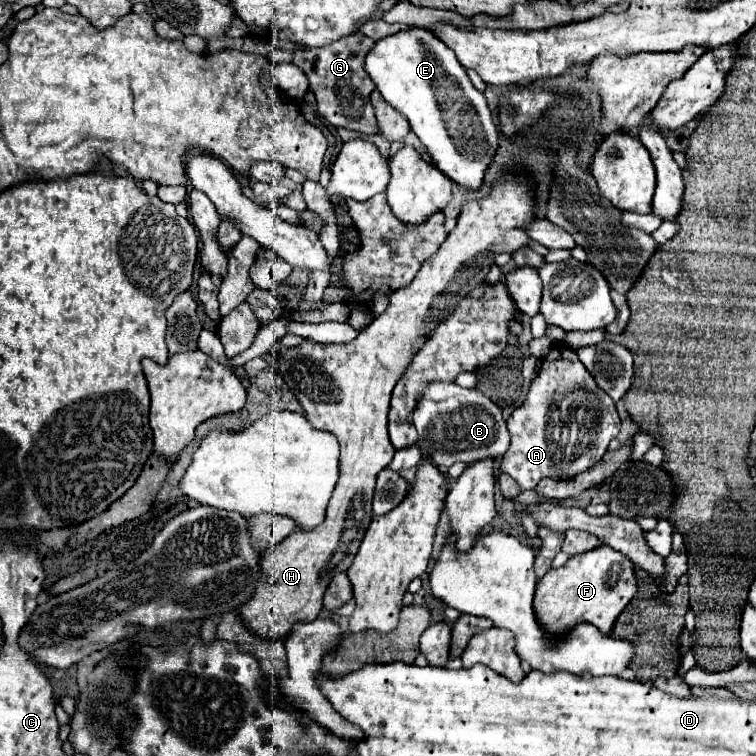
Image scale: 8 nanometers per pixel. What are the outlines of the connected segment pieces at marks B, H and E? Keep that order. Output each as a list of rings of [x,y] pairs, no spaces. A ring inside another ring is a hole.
[[[440,381],[430,383],[430,387],[424,391],[422,399],[416,405],[414,425],[416,425],[418,437],[420,437],[418,447],[424,453],[428,453],[440,469],[448,469],[456,461],[474,463],[474,461],[482,461],[486,457],[500,457],[510,447],[510,433],[508,433],[502,409],[494,401],[490,401],[484,393],[480,393],[478,389],[464,389],[464,387],[458,387],[456,383],[440,383]]]
[[[528,169],[498,171],[490,193],[462,203],[458,223],[438,253],[422,263],[410,285],[390,295],[388,309],[374,317],[354,341],[342,345],[304,341],[276,357],[284,381],[304,407],[308,423],[336,435],[340,443],[340,479],[324,521],[314,529],[294,529],[264,555],[262,569],[268,577],[256,587],[252,599],[240,607],[242,619],[256,635],[280,639],[292,631],[296,621],[314,621],[318,617],[328,581],[338,571],[346,571],[358,553],[360,541],[372,521],[376,475],[386,469],[396,451],[386,429],[394,385],[414,359],[414,353],[428,341],[432,329],[452,315],[470,289],[476,289],[484,281],[494,257],[498,253],[512,255],[532,243],[526,225],[536,219],[536,199],[536,179]],[[316,393],[340,393],[340,399],[326,403]]]
[[[410,27],[374,43],[364,69],[380,95],[406,119],[412,131],[428,147],[434,165],[468,189],[478,189],[484,171],[498,149],[498,135],[490,109],[456,59],[430,29]]]

